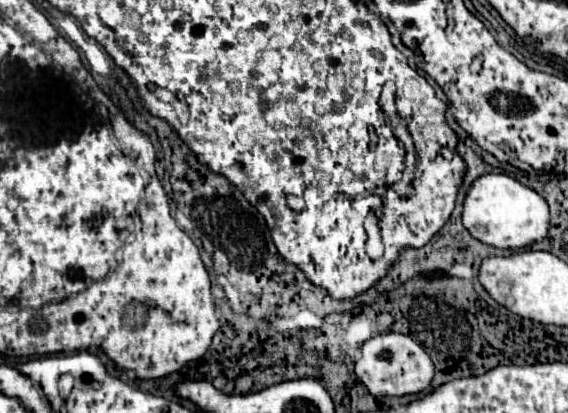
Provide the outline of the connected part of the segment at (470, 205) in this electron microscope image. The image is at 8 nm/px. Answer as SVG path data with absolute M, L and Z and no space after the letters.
M485 174L475 180L471 192L465 198L463 224L471 236L501 250L525 248L543 240L551 230L549 206L545 198L507 174Z

